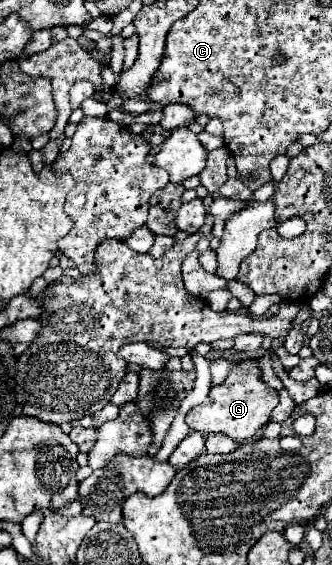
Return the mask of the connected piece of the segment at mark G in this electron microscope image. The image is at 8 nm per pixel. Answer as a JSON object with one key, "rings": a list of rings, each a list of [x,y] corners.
{"rings":[[[246,361],[242,365],[236,365],[230,371],[224,385],[212,387],[210,395],[206,397],[206,401],[202,405],[188,411],[186,425],[192,431],[198,431],[202,435],[224,433],[230,439],[240,443],[244,439],[254,437],[258,433],[258,429],[262,429],[270,421],[270,413],[276,405],[278,405],[278,391],[268,387],[262,381],[260,371],[252,361]]]}

